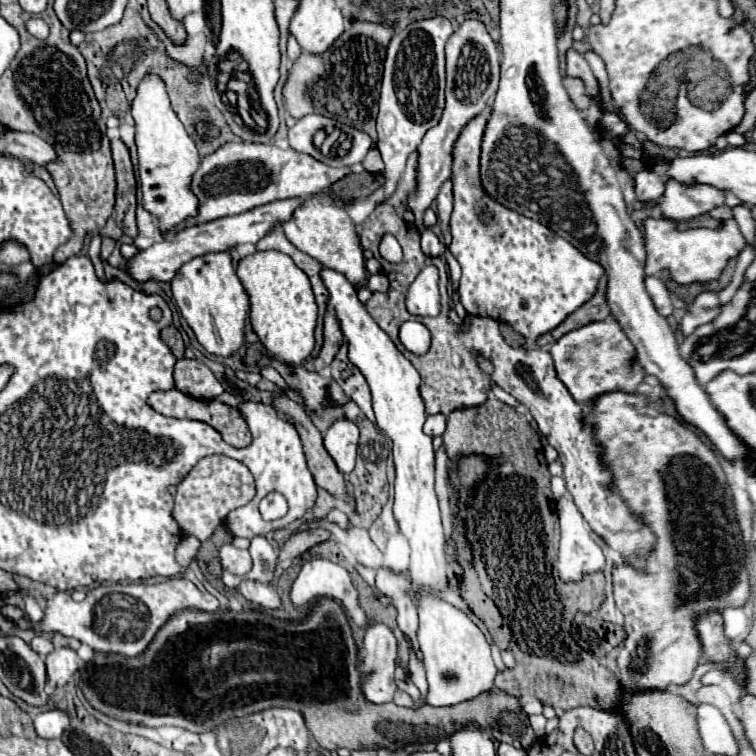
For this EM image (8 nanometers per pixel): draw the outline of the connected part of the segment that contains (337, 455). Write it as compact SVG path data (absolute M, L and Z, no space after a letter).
M348 418L336 420L324 434L324 446L328 454L334 458L336 466L350 474L356 462L356 448L358 448L358 426Z

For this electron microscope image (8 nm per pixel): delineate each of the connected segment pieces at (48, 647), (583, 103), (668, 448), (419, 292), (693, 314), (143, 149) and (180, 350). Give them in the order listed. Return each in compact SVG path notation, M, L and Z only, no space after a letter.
M42 634L34 636L34 638L32 638L32 642L30 642L30 646L32 646L32 650L34 650L34 652L38 652L40 656L46 656L48 652L52 652L52 642L50 642L48 638L44 638Z
M566 76L566 78L564 78L564 88L568 90L568 96L570 96L570 100L572 100L574 104L576 104L576 108L580 108L580 110L588 108L588 96L586 96L586 86L582 86L582 80Z
M610 392L610 394L602 394L596 402L594 408L588 410L588 422L594 424L594 434L596 438L606 446L606 454L604 460L606 464L610 464L610 468L614 470L614 484L620 492L620 496L624 498L624 502L630 506L632 512L640 514L644 518L646 524L650 524L650 528L656 534L656 546L652 550L652 554L648 556L648 564L646 564L646 574L638 572L636 568L628 566L628 564L620 564L614 568L612 576L614 576L614 598L616 598L616 606L618 610L624 614L626 618L626 642L624 648L618 654L618 670L616 670L616 678L618 684L622 686L622 692L630 692L630 694L638 694L638 690L670 690L672 684L674 686L684 686L686 682L690 682L694 668L700 662L700 642L698 636L694 632L694 618L700 612L706 610L726 610L726 608L738 608L744 606L750 594L750 586L748 586L748 574L746 574L746 564L744 564L744 542L742 542L742 532L736 520L736 512L734 512L734 504L732 504L732 492L726 484L726 476L718 464L716 454L712 452L710 446L706 446L698 434L694 430L688 430L690 426L686 426L684 422L680 422L674 416L666 416L660 410L660 400L650 406L644 396L640 394L624 394L624 392Z
M426 266L416 276L406 295L405 304L414 316L436 316L440 312L436 266Z
M702 292L690 306L688 306L688 312L686 316L682 318L680 326L682 326L682 332L688 336L692 334L698 326L706 324L706 322L712 322L718 314L720 314L720 298L716 292Z
M144 78L138 86L138 94L132 102L132 116L136 120L136 144L140 156L140 188L144 196L144 208L156 216L160 232L166 232L186 216L194 216L198 210L196 196L188 190L190 178L200 164L194 140L188 136L180 120L170 108L166 88L160 78Z
M168 326L162 330L162 340L170 346L172 354L180 360L184 356L184 342L182 342L182 336L180 332L174 328L174 326Z

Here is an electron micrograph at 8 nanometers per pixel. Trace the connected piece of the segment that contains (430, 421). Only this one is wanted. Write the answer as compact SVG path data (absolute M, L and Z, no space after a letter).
M430 414L424 424L424 432L428 436L442 436L446 428L446 416L444 414Z

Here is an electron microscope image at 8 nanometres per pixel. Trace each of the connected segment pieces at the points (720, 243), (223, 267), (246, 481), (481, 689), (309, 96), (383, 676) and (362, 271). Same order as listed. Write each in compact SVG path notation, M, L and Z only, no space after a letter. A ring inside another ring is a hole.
M650 218L644 226L644 246L646 250L645 276L653 276L661 270L668 270L672 280L678 284L710 282L716 280L726 268L728 260L738 256L744 248L744 238L738 230L736 220L726 220L722 228L690 228L678 232L676 224L664 218Z
M212 252L186 262L172 280L172 294L184 320L208 354L228 358L244 346L244 326L250 314L250 300L246 288L236 276L228 252Z
M212 454L202 458L178 484L178 492L174 496L174 518L186 534L196 536L200 542L204 542L226 520L228 512L248 504L254 498L254 494L254 478L242 462L222 454Z
M424 590L420 594L420 628L418 640L424 652L426 676L428 676L427 703L440 708L440 706L456 706L460 702L474 700L476 696L494 688L494 678L498 674L492 650L480 628L460 610L454 606L430 596Z
M354 22L348 32L344 32L330 50L320 56L302 52L294 62L294 68L284 86L284 100L294 118L304 118L308 114L322 114L334 118L346 126L354 126L370 134L376 142L376 114L378 114L378 94L380 76L386 46L392 38L392 28L370 22ZM362 36L370 38L376 48L362 48Z
M372 624L364 636L364 662L362 662L362 694L370 704L392 702L396 692L394 660L396 638L384 624Z
M310 198L294 212L290 222L282 224L282 228L286 232L286 238L298 250L310 254L312 258L318 258L318 262L322 262L322 266L344 274L346 280L352 282L356 288L366 284L368 270L366 270L366 264L364 264L356 224L350 220L350 216L346 214L344 208L330 204L326 200L320 200L320 198Z

